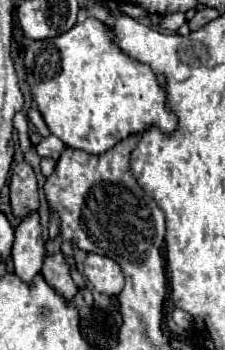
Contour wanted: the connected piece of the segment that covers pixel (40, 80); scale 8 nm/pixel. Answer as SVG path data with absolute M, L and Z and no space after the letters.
M87 17L83 23L77 23L73 29L59 37L27 43L23 63L27 83L35 95L39 113L43 115L49 131L71 149L81 149L89 155L103 155L121 139L127 139L135 133L143 135L149 127L157 127L165 135L173 135L177 129L177 113L167 107L167 95L159 85L155 71L147 63L141 63L123 53L117 45L115 31L99 19Z

